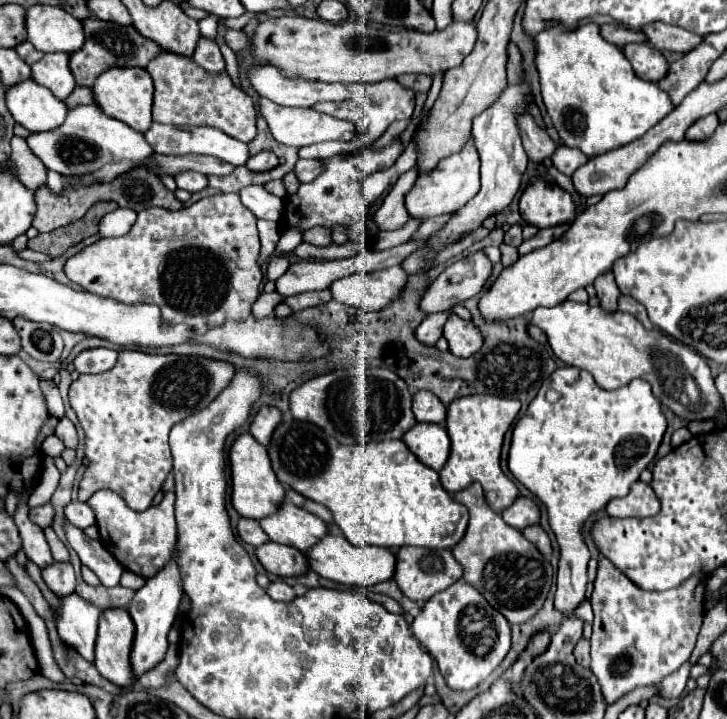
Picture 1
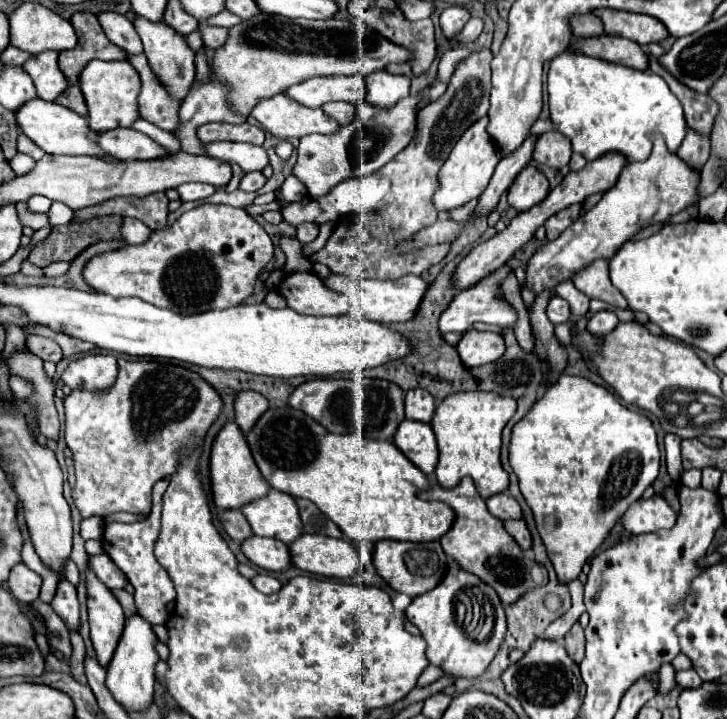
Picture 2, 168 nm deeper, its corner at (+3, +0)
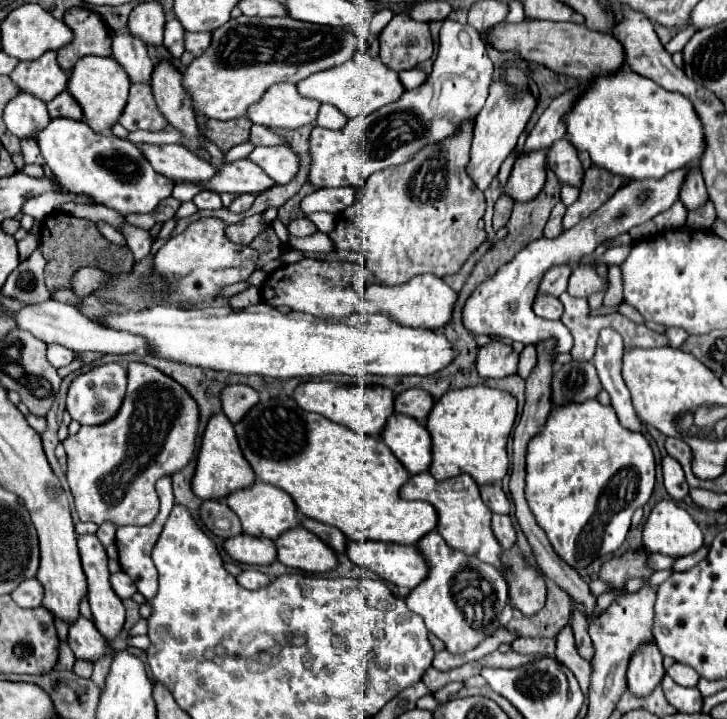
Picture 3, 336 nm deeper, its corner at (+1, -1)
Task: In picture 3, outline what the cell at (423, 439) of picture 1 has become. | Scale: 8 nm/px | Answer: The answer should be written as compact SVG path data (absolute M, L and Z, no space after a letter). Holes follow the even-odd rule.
M393 414L381 432L381 440L395 454L395 458L407 468L409 474L421 474L431 464L431 436L411 416Z

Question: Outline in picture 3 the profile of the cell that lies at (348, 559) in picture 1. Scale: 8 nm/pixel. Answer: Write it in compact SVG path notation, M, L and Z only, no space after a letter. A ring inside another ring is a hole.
M301 524L283 532L275 544L277 558L289 568L299 568L309 574L323 574L337 566L335 552Z

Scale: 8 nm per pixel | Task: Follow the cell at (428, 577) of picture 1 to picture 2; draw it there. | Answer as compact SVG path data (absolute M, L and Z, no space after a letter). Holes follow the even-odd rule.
M379 541L373 549L373 565L377 573L389 583L397 593L405 593L409 597L419 597L431 589L435 589L447 573L449 557L441 551L439 541L431 543L403 543L403 541Z

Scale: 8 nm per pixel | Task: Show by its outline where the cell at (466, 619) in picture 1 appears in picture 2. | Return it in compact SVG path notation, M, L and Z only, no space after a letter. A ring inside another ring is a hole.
M455 561L449 563L445 581L433 591L419 595L405 609L407 619L421 631L427 643L429 663L441 667L447 677L477 679L491 665L505 639L505 611L493 587L463 571Z

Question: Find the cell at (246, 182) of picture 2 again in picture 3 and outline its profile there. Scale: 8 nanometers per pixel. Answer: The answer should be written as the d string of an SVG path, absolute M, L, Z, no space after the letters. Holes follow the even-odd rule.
M243 194L243 196L239 196L237 200L233 200L233 204L229 206L229 210L235 212L235 214L245 212L245 210L253 204L253 200L255 200L255 196L251 196L251 194Z

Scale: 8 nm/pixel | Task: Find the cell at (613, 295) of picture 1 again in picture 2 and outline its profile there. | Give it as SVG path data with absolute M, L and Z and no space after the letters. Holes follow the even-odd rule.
M597 311L593 313L587 329L593 333L593 335L605 335L609 331L613 331L619 323L619 317L613 313L613 311Z

